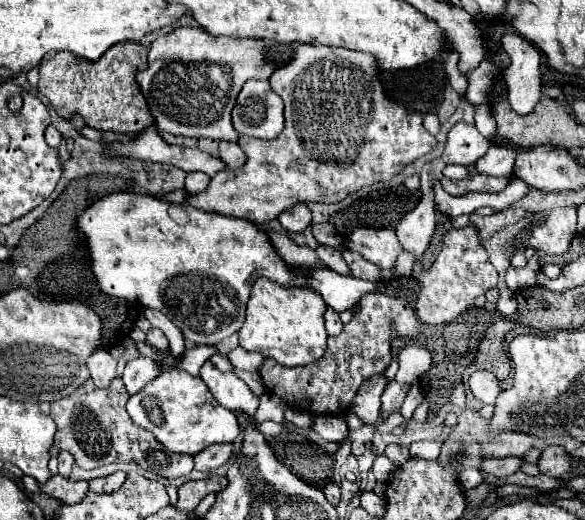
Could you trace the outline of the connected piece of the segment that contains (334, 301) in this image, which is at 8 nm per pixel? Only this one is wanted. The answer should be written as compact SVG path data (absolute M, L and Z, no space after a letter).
M306 268L306 270L310 272L306 284L316 292L320 292L326 306L334 308L336 312L352 308L362 296L378 290L378 282L366 282L352 276L342 276L328 268L326 270Z

